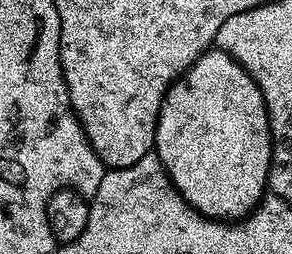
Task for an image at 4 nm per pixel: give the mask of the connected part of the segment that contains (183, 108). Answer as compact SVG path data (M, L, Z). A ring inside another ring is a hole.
M212 49L164 95L153 151L187 204L209 219L238 221L255 210L267 191L271 141L265 97L257 81L228 51Z

